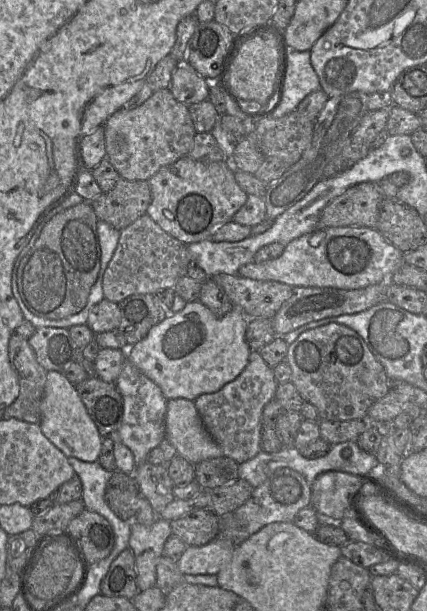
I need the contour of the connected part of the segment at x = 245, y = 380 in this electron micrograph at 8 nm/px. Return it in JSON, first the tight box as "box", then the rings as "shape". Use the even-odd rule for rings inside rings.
{"box":[194,350,277,464],"shape":[[[251,350],[249,361],[238,377],[220,390],[200,395],[194,400],[206,430],[221,448],[223,455],[240,464],[260,452],[263,408],[274,399],[277,386],[273,369],[258,351]]]}

